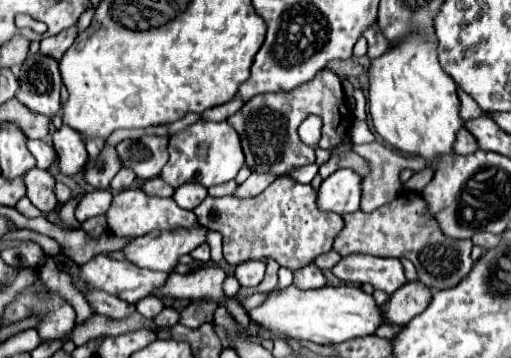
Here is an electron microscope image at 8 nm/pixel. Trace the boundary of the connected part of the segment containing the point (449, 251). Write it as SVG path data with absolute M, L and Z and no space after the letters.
M402 191L392 203L372 211L356 211L344 217L344 229L334 239L332 247L340 257L352 253L366 253L378 257L406 257L418 271L418 281L430 291L442 291L456 287L472 269L470 249L472 241L452 241L436 229L434 217L428 217L428 209L420 193Z

